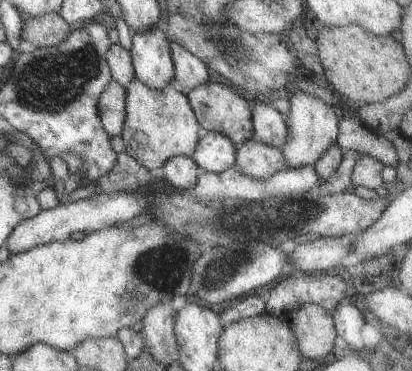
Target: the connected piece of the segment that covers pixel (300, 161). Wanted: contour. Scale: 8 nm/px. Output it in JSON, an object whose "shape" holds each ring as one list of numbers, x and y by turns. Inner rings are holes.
{"shape":[[304,92,293,95,289,100,289,111,285,116,287,135,280,147,285,166,289,168,311,166,317,174,318,183,328,180,343,159,340,147,334,143,340,115,336,109,326,105,317,97,311,97]]}

